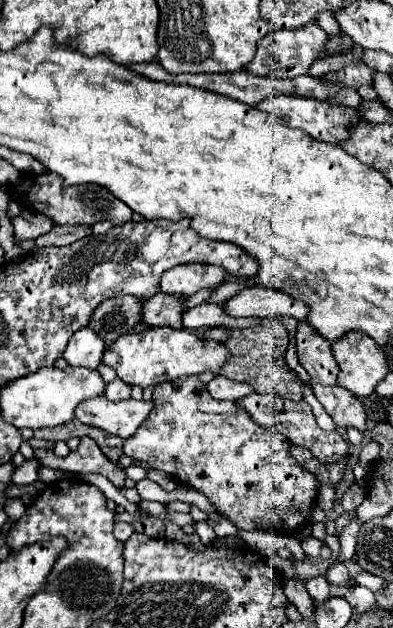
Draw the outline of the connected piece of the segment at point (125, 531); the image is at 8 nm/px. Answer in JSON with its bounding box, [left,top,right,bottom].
[113,523,133,543]

